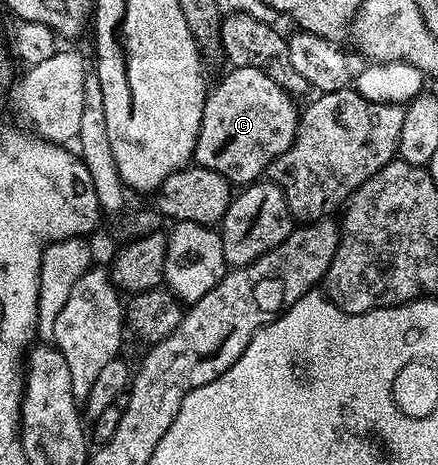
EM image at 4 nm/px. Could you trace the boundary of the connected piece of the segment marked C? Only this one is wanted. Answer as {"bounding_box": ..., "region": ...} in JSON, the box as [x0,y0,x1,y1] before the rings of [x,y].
{"bounding_box":[193,67,299,187],"region":[[[255,67],[230,68],[228,72],[214,89],[212,86],[208,90],[193,161],[218,172],[234,186],[244,187],[258,180],[270,163],[293,145],[299,105],[293,102],[294,94]]]}

